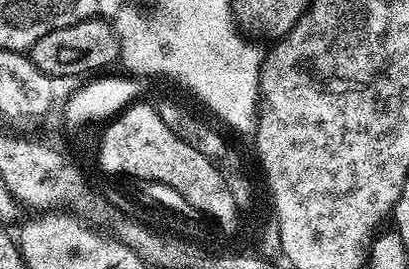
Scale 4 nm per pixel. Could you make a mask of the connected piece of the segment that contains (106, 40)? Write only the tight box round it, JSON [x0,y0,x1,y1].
[29,17,120,80]

